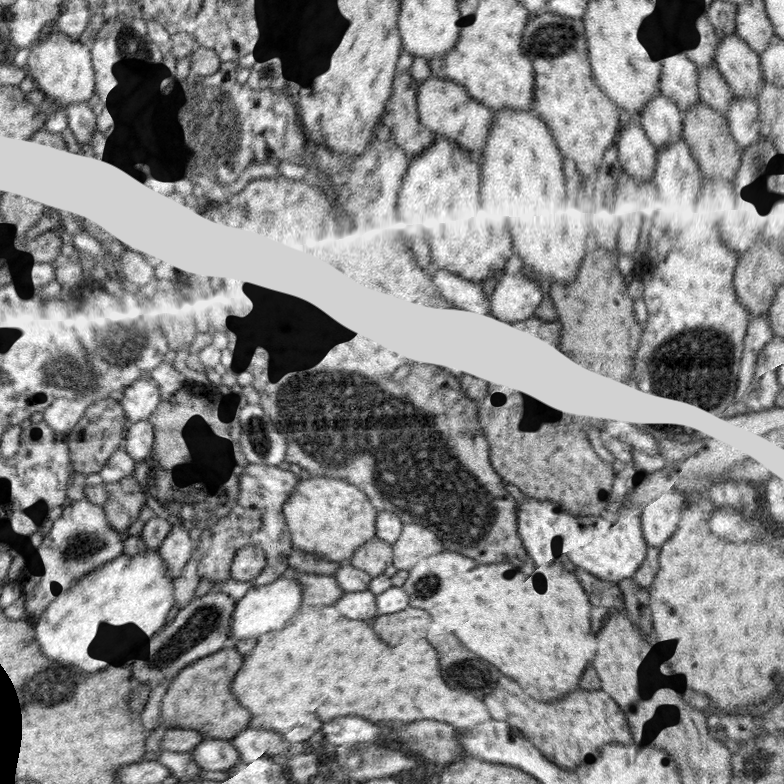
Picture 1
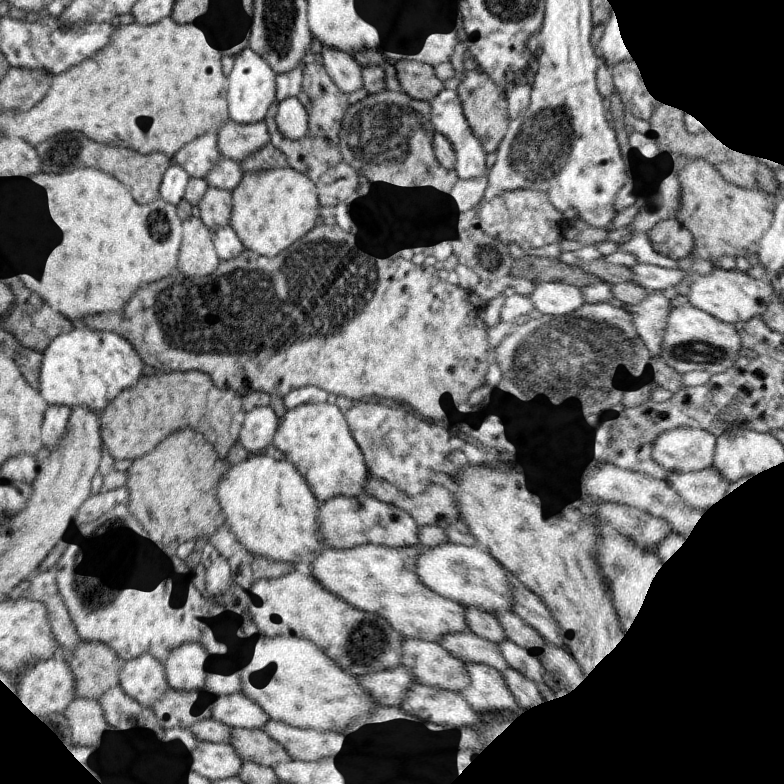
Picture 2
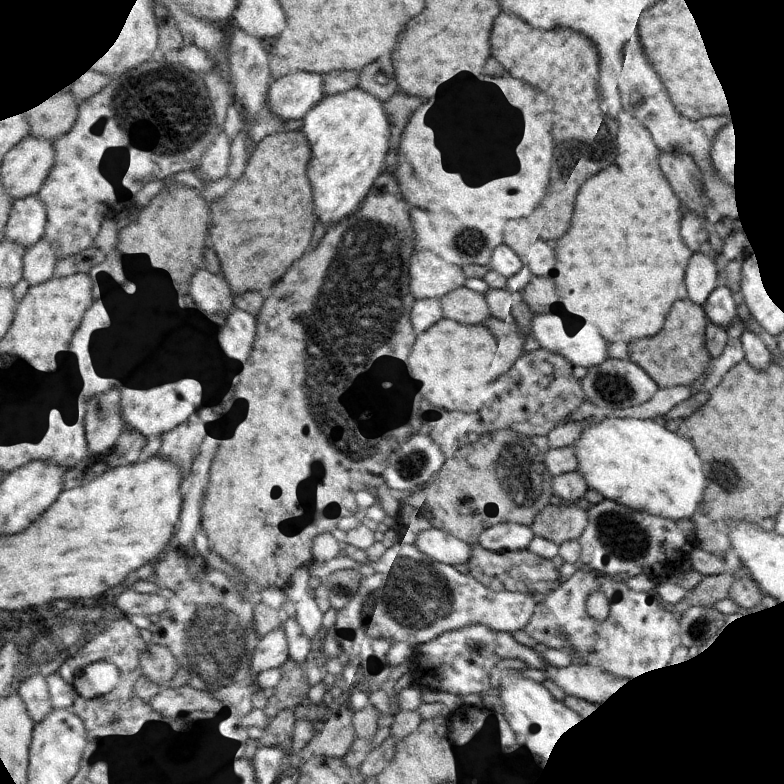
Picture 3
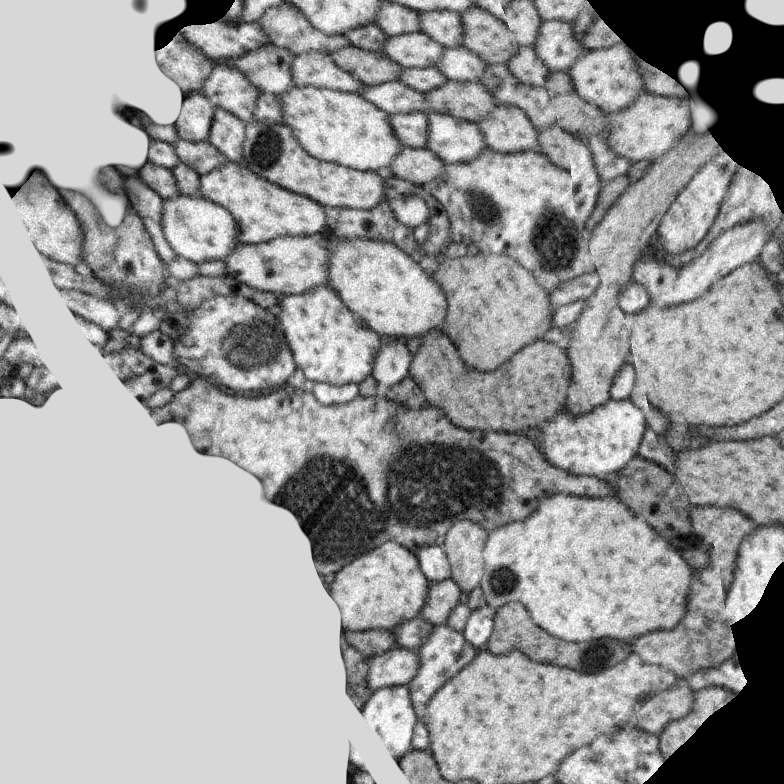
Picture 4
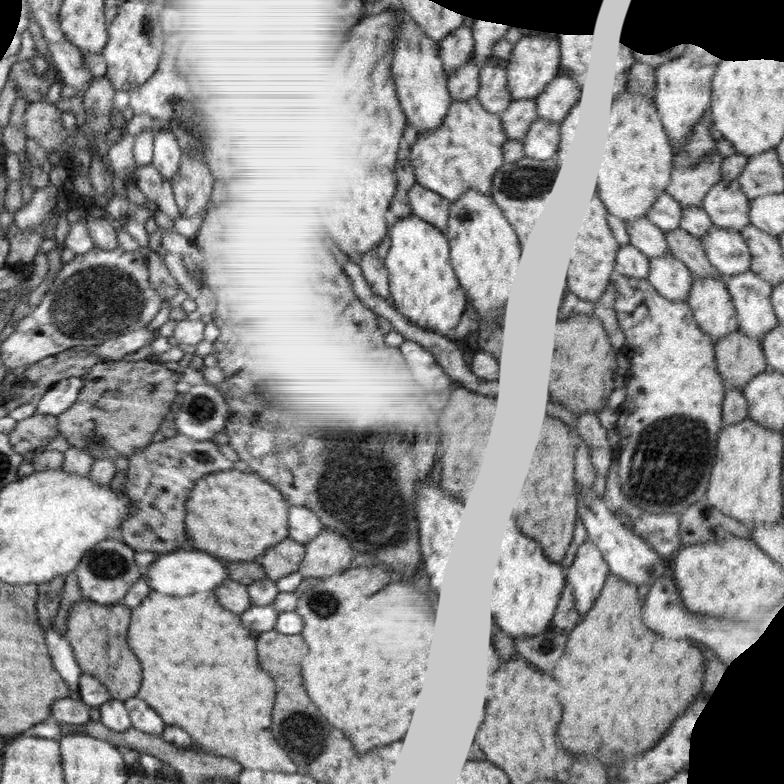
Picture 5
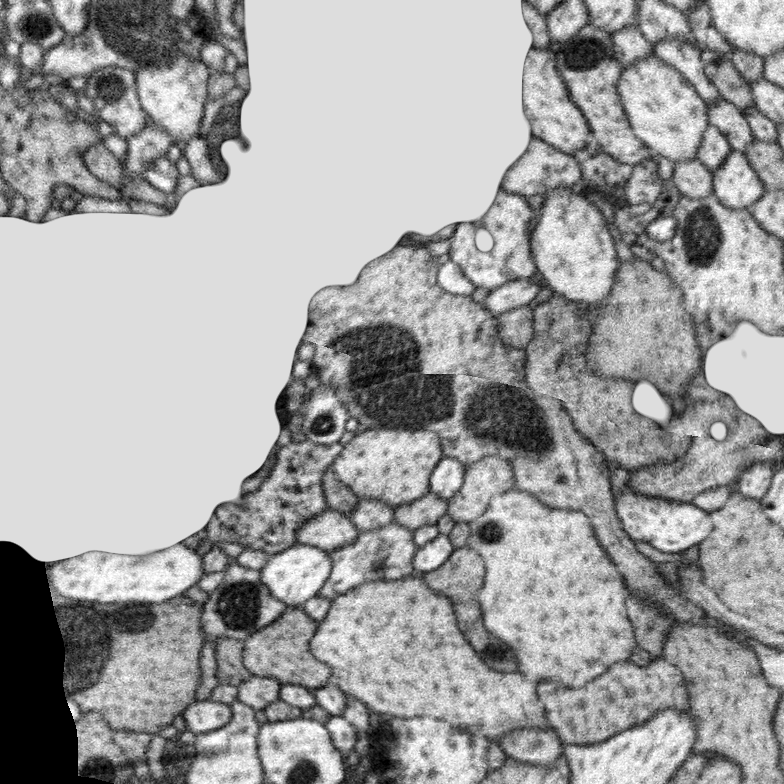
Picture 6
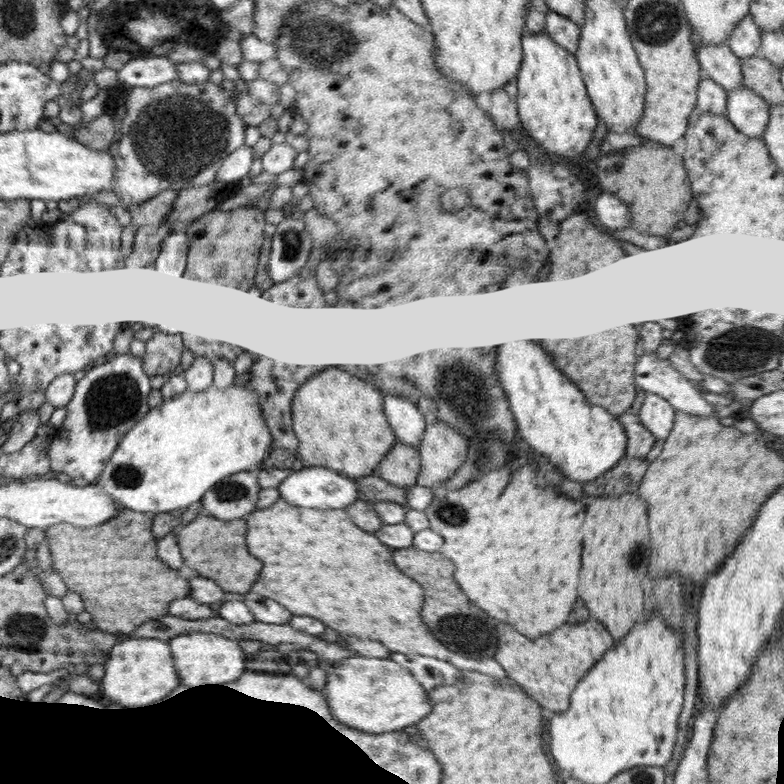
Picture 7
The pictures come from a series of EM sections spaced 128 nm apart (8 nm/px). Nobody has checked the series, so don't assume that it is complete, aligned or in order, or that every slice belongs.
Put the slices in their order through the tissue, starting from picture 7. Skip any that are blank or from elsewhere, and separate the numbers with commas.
7, 5, 3, 1, 2, 4, 6

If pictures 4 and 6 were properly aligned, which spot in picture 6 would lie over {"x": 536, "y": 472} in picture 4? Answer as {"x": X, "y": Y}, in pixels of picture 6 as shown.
{"x": 587, "y": 482}

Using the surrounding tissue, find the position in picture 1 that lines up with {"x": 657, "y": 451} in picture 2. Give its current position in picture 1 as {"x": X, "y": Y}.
{"x": 241, "y": 8}

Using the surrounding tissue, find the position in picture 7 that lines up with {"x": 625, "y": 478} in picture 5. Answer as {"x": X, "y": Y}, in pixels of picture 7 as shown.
{"x": 690, "y": 361}

